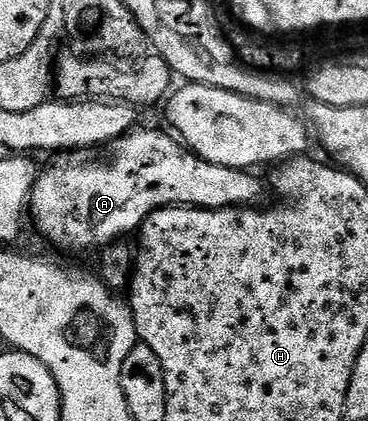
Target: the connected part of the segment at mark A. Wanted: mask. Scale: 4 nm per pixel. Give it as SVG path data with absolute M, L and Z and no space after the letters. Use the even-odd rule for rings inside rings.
M143 125L137 126L135 129L126 132L119 139L112 140L107 144L106 152L108 156L105 159L95 159L95 154L89 153L87 150L81 149L71 153L60 153L55 156L56 159L48 168L41 170L36 177L36 183L32 186L32 198L30 200L30 219L36 222L36 227L53 243L56 247L61 247L64 251L92 251L95 247L99 249L107 248L109 245L115 244L123 235L139 232L140 227L146 221L148 215L153 215L158 209L163 207L208 207L212 211L216 211L219 207L242 207L245 205L259 204L259 199L264 195L264 187L260 184L259 174L253 173L248 169L237 169L235 167L227 167L226 165L214 165L205 159L199 159L193 151L189 151L179 138L173 137L167 130L151 131Z

